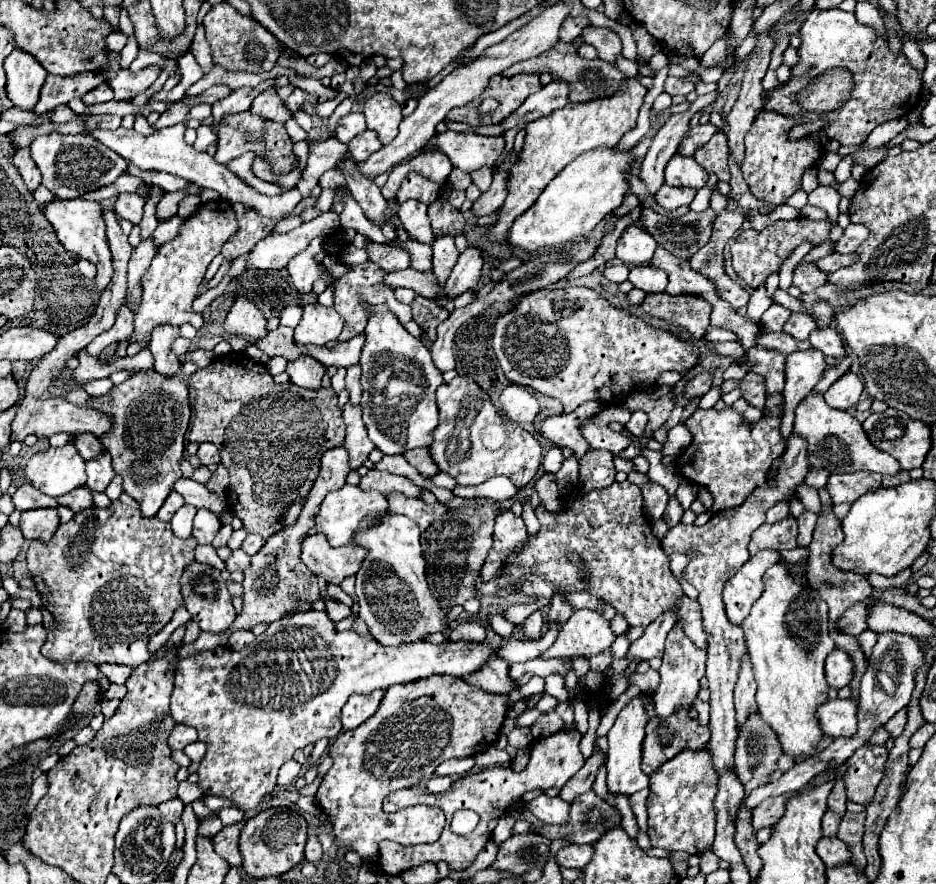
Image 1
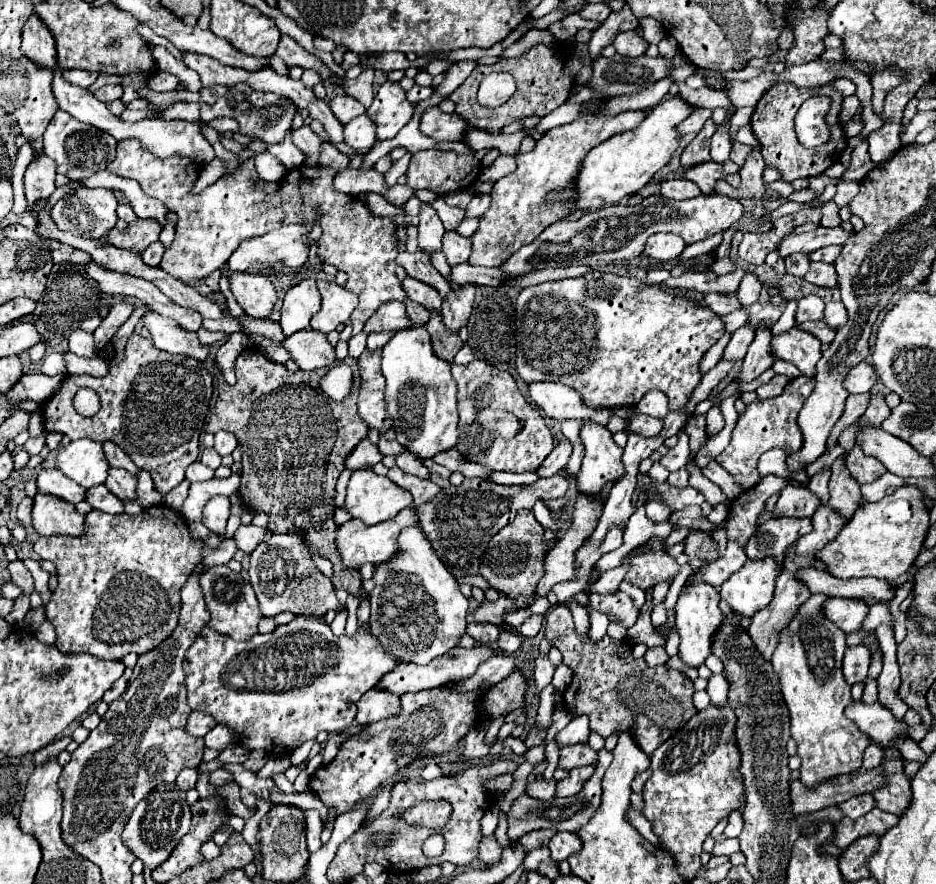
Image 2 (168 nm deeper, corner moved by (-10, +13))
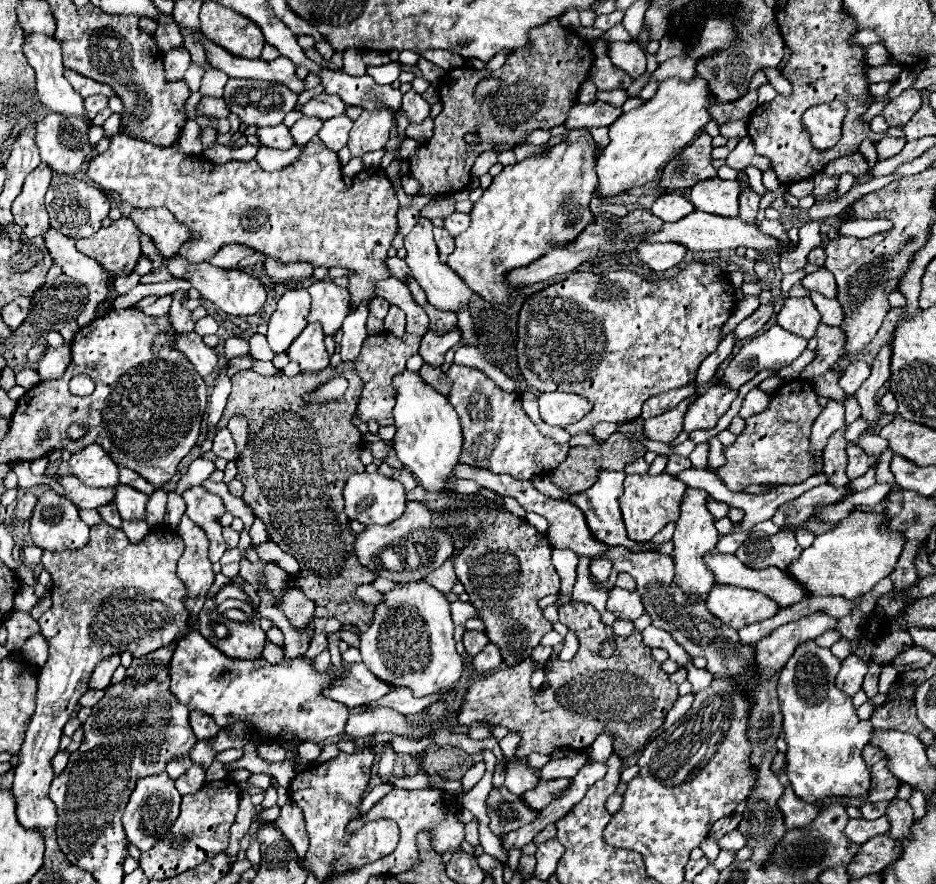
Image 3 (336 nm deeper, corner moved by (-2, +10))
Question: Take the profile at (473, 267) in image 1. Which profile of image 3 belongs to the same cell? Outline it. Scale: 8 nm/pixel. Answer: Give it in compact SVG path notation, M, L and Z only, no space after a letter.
M452 330L450 334L446 334L444 338L438 338L436 334L424 334L422 342L420 342L420 350L418 354L422 356L422 360L430 366L442 366L444 364L444 354L456 344L460 342L462 332L460 330Z

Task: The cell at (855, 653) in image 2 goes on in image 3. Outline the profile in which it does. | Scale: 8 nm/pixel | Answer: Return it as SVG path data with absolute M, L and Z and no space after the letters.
M852 654L842 660L842 668L836 676L836 686L848 696L854 696L862 688L862 680L868 672L868 664L864 658Z

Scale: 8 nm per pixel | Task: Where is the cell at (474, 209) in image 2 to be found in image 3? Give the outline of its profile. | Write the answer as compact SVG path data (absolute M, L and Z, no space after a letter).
M454 212L452 216L444 218L444 228L452 234L452 236L458 236L460 232L464 232L470 224L470 216L468 214L462 214L462 212Z

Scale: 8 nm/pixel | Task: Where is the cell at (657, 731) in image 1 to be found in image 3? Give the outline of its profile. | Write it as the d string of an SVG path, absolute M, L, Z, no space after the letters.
M570 602L560 608L560 622L566 624L580 640L578 654L568 662L548 660L544 664L548 688L534 690L530 676L534 660L520 662L514 668L500 666L486 678L476 678L464 696L458 722L472 726L486 720L502 724L508 730L522 734L520 758L528 758L532 752L550 754L558 748L570 748L574 752L586 750L602 732L612 734L614 750L620 758L630 756L664 722L666 712L678 698L678 686L670 682L670 676L652 658L650 646L644 644L642 632L634 630L628 638L618 638L618 646L612 658L600 658L598 646L612 636L612 628L602 624L600 612L584 602Z

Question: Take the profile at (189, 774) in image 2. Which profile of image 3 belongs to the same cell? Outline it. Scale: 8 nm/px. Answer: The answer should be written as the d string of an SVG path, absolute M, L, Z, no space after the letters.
M174 758L174 760L170 760L168 762L168 766L166 766L166 772L170 774L170 778L178 778L178 776L182 776L188 768L192 766L192 760L190 758Z

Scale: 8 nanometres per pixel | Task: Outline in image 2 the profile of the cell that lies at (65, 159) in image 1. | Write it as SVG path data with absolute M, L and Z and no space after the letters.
M62 109L56 111L54 119L48 123L44 131L44 153L56 161L58 173L78 181L88 179L90 175L106 169L108 163L114 161L116 145L118 141L112 135L106 135L96 127L86 127L86 123L78 123L72 115L66 115L66 111Z

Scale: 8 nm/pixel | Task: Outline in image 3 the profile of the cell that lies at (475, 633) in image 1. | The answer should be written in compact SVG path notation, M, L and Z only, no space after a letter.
M466 630L462 642L464 642L466 652L468 652L470 656L476 656L476 654L488 644L488 638L486 638L486 634L480 632L480 630Z

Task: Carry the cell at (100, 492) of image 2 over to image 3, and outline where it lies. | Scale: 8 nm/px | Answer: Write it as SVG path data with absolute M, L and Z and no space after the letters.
M114 504L102 506L102 508L98 508L98 512L100 512L100 516L102 516L102 520L106 524L110 524L114 528L122 528L122 518L120 518L120 514L118 514L118 510L116 510Z

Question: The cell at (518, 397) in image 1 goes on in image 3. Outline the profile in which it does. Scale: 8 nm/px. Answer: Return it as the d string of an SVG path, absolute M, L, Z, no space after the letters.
M550 392L550 394L540 394L538 402L542 420L550 426L560 426L560 428L582 420L592 410L592 404L578 394Z

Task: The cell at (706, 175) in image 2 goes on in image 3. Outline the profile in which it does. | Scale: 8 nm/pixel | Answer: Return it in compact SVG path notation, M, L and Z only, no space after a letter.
M712 178L710 182L700 182L690 190L690 202L696 210L728 218L738 216L738 196L740 184L736 180Z

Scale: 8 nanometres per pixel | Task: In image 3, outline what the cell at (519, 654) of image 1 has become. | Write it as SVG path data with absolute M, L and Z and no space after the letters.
M486 644L486 648L482 652L478 652L478 656L474 656L474 660L472 660L474 674L478 674L478 676L488 676L500 664L502 664L502 656L498 654L498 648L494 644Z

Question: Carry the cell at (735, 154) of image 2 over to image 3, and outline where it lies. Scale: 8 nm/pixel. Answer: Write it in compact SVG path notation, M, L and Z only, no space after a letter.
M746 136L746 138L742 138L742 140L738 142L738 146L730 152L730 156L726 158L726 166L734 168L734 170L738 170L738 172L744 170L746 166L756 166L758 170L766 172L766 170L770 170L770 160L764 158L764 156L760 156L760 154L756 154L752 140Z

